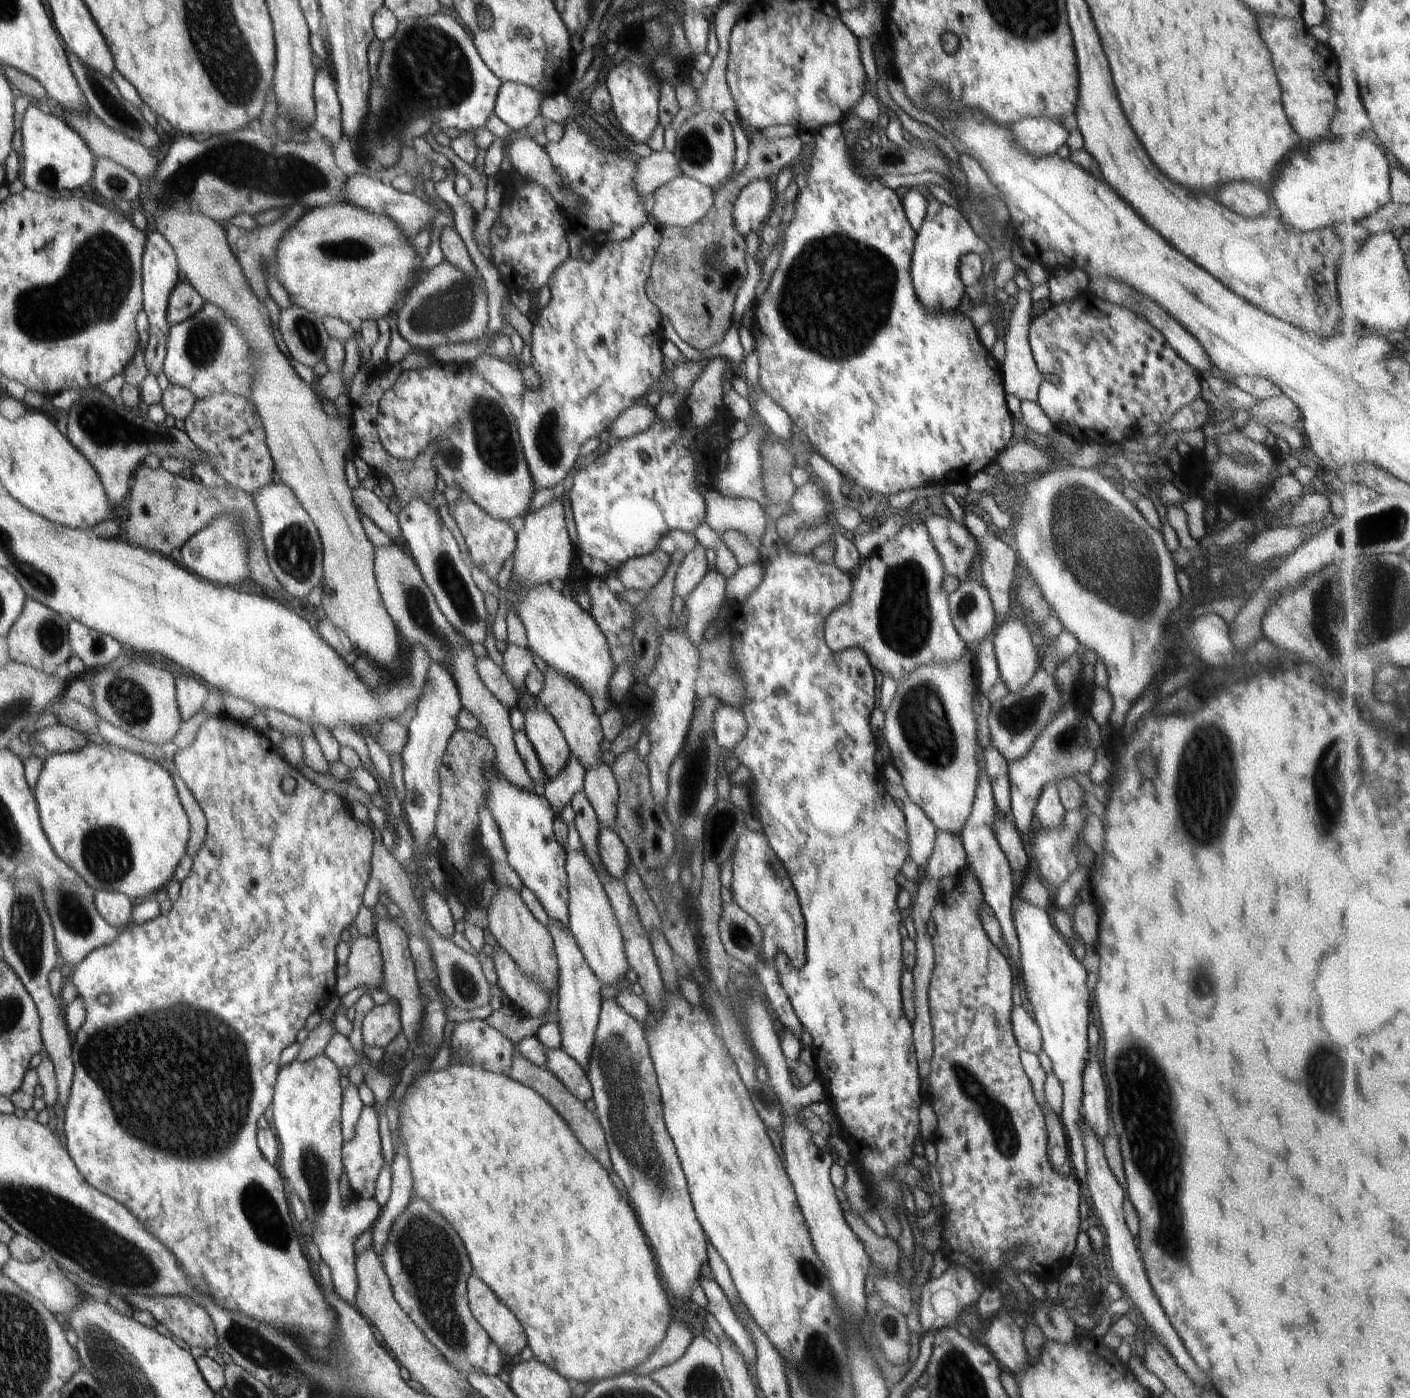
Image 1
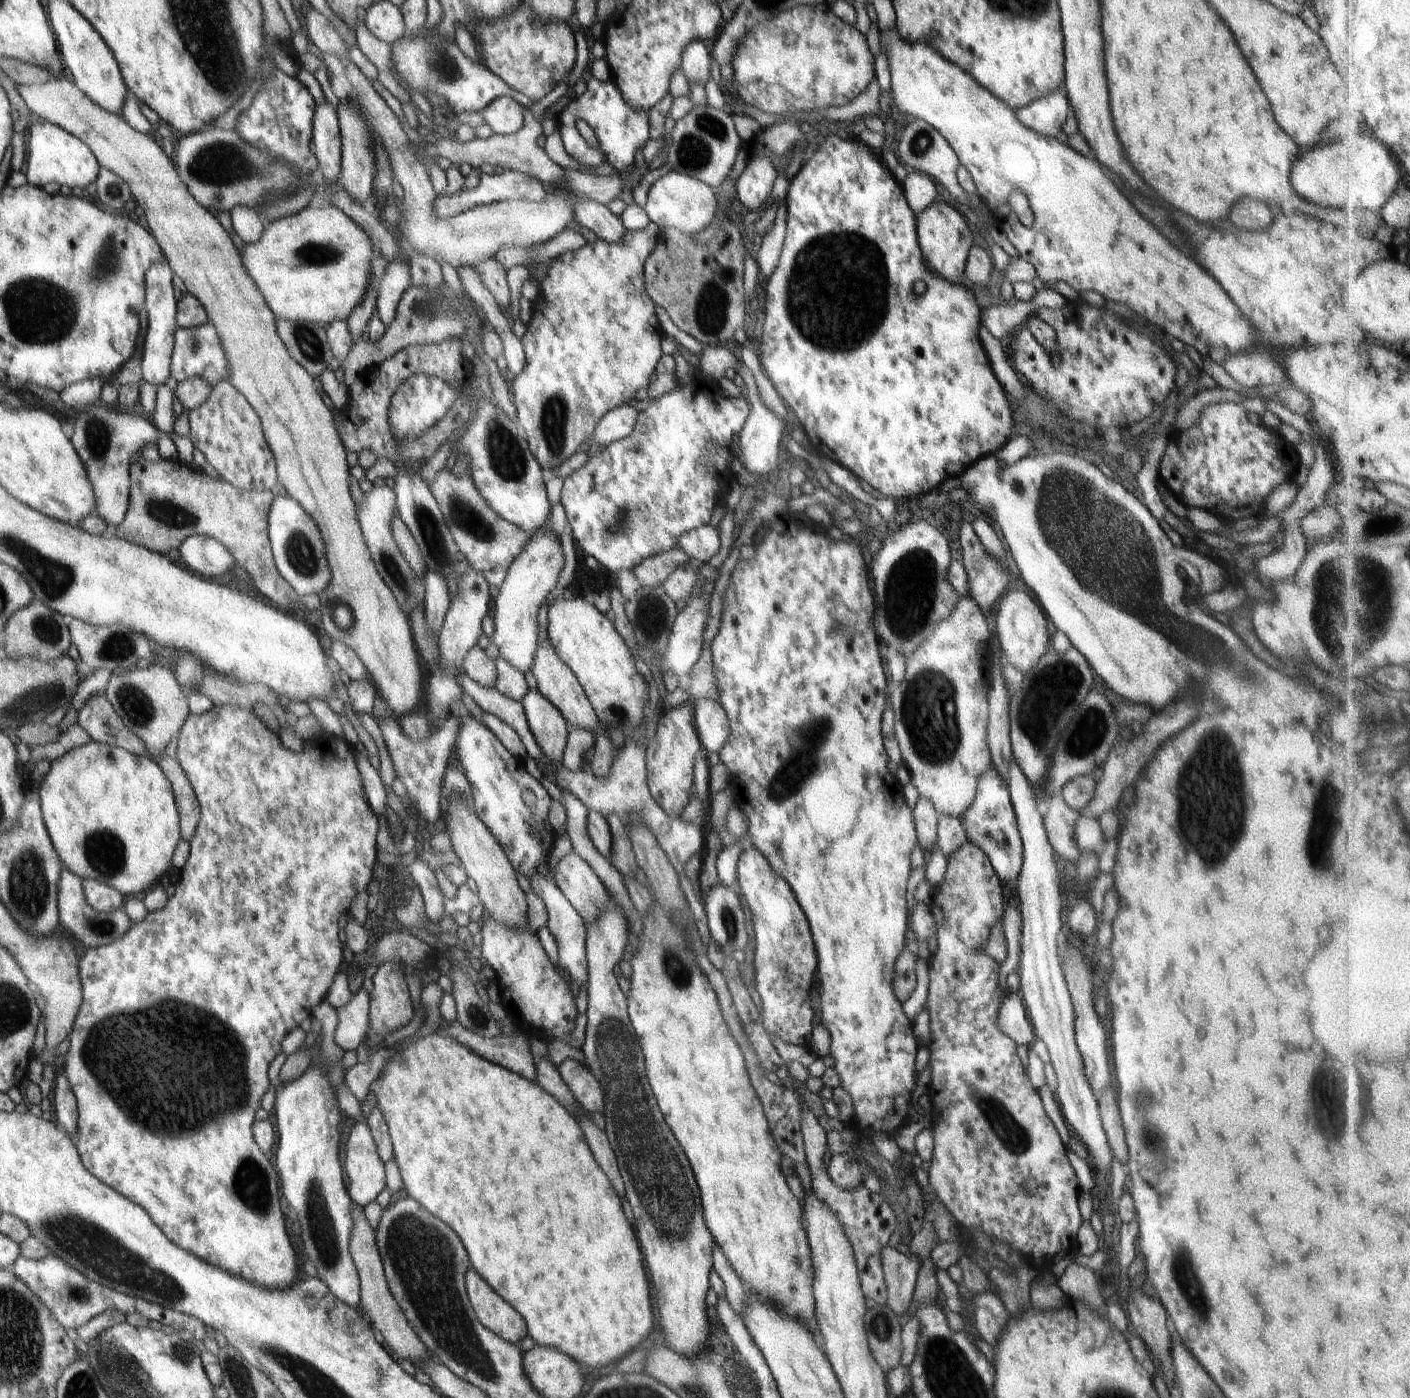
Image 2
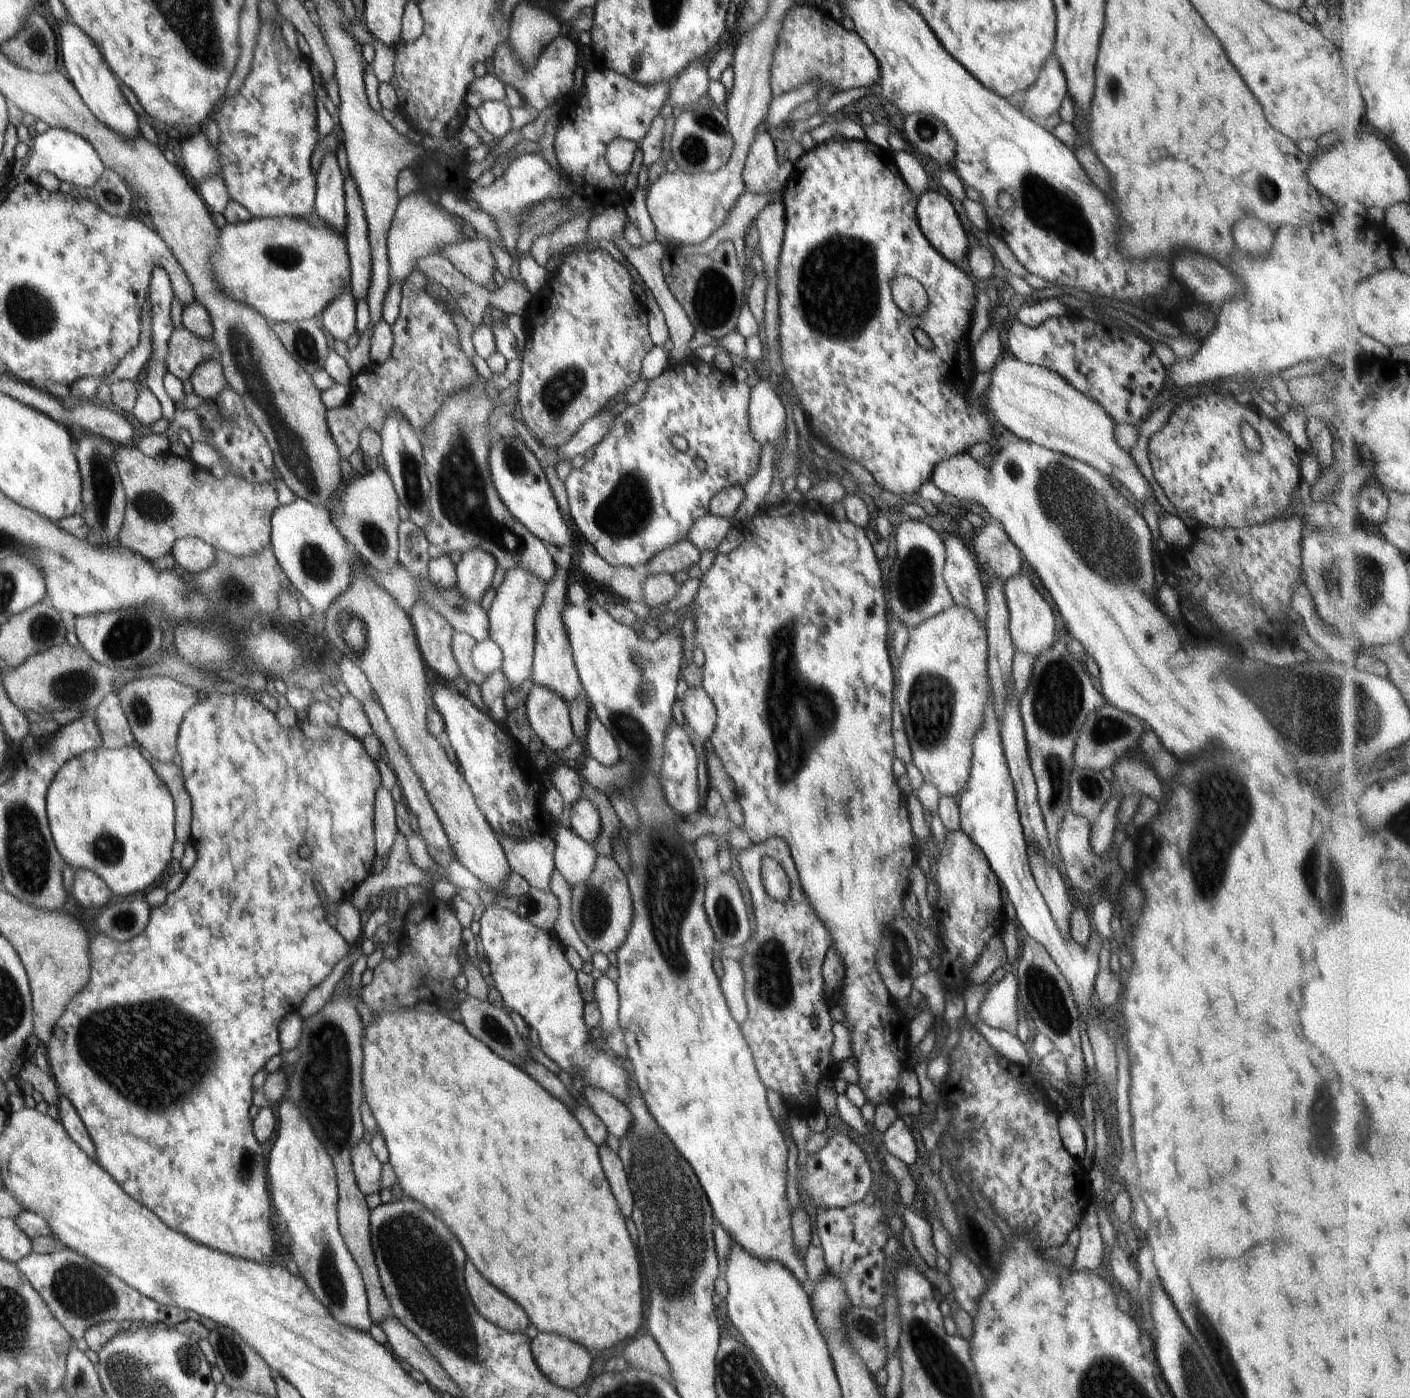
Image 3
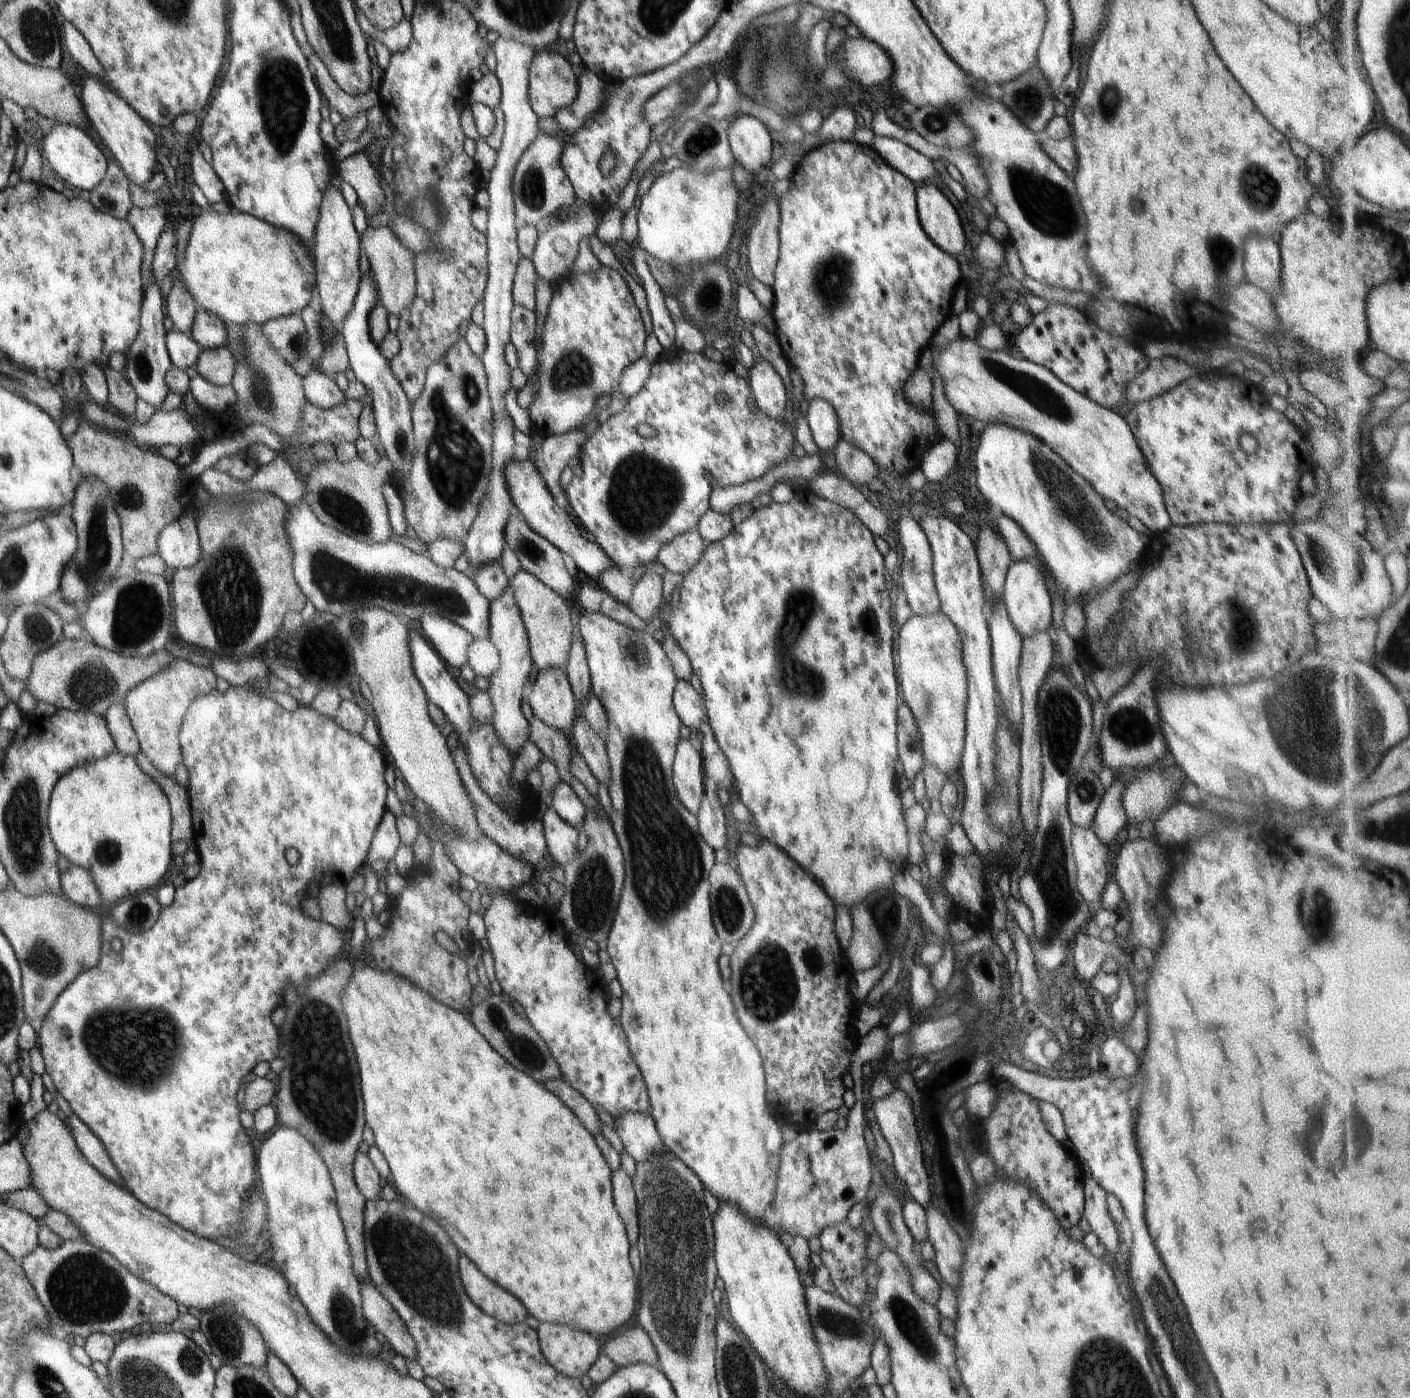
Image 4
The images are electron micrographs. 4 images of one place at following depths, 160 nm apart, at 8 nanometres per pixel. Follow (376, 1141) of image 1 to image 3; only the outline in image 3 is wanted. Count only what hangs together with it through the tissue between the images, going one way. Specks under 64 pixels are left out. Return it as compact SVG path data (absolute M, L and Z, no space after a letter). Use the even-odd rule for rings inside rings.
M364 1138L360 1139L351 1150L351 1165L356 1184L364 1196L380 1192L382 1164Z

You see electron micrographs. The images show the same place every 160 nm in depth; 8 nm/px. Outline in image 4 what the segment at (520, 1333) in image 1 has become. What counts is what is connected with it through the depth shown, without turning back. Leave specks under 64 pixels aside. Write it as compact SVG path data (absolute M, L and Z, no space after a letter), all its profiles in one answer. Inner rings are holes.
M464 1254L457 1263L465 1291L479 1309L508 1324L525 1322L529 1312L511 1292L490 1282Z

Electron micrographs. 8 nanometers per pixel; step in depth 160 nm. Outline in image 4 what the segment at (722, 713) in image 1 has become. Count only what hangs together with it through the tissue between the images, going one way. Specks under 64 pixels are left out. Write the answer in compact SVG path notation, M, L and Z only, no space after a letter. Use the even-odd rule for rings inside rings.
M679 680L673 692L675 711L680 720L690 730L698 730L705 719L705 706L703 698L694 689L690 681Z

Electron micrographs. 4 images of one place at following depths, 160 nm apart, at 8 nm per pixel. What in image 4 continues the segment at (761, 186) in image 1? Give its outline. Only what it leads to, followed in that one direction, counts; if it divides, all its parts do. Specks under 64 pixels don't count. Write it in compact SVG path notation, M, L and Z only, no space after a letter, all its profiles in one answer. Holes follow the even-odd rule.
M750 115L735 116L727 127L727 137L735 160L746 172L755 176L773 164L772 139L760 119Z

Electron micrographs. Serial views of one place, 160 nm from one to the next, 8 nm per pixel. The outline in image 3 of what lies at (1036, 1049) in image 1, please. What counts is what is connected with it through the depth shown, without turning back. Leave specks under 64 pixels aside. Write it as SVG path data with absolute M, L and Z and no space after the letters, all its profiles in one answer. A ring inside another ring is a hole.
M1006 973L1004 978L988 991L978 1010L979 1019L994 1030L1016 1035L1019 997L1015 973Z

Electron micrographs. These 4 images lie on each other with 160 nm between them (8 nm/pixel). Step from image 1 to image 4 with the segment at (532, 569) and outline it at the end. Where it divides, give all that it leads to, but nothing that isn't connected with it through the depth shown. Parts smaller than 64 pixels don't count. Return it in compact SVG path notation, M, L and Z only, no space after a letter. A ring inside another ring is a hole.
M509 584L496 600L489 601L489 613L489 639L498 649L500 661L499 669L489 678L490 687L487 690L494 705L494 716L490 719L490 724L502 744L509 748L515 758L520 748L529 740L529 723L523 712L526 707L528 676L533 665L529 636L516 604L513 588Z

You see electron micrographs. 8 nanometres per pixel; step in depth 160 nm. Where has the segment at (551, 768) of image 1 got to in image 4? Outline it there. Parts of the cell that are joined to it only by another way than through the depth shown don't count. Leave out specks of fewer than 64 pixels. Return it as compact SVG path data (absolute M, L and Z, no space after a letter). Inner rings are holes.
M546 669L538 673L534 685L528 686L525 706L546 726L568 735L579 705L564 670Z

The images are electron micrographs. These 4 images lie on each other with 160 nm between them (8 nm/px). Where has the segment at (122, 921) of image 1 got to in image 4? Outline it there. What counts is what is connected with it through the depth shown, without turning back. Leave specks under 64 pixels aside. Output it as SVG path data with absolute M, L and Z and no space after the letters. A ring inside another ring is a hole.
M71 863L60 874L62 894L72 902L88 908L100 908L103 905L99 890L85 868Z

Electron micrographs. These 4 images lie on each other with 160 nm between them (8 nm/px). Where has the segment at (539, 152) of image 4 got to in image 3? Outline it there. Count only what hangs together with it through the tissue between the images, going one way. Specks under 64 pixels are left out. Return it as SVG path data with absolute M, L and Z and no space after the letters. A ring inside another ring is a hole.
M524 153L514 159L503 172L501 177L493 180L487 187L481 187L474 181L466 182L466 192L461 197L468 202L476 202L480 211L488 213L496 222L505 250L510 254L512 266L510 270L511 279L516 282L522 282L522 276L519 271L519 257L516 255L516 245L518 244L521 230L521 218L523 214L537 202L548 197L557 197L558 195L568 195L570 198L576 192L572 184L566 183L559 178L553 168L546 162L541 154Z

